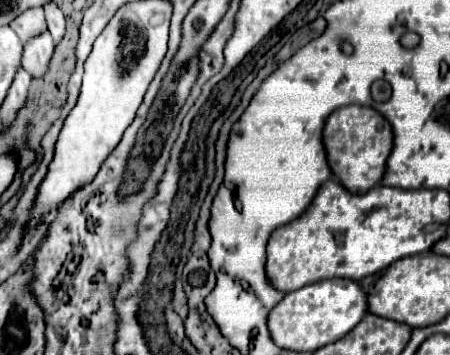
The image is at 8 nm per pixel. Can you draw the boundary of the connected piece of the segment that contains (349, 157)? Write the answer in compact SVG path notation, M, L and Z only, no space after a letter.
M348 105L336 109L324 127L324 147L328 153L328 163L334 175L348 187L352 193L366 193L378 185L386 173L386 163L392 153L394 133L392 125L372 107L366 105Z

